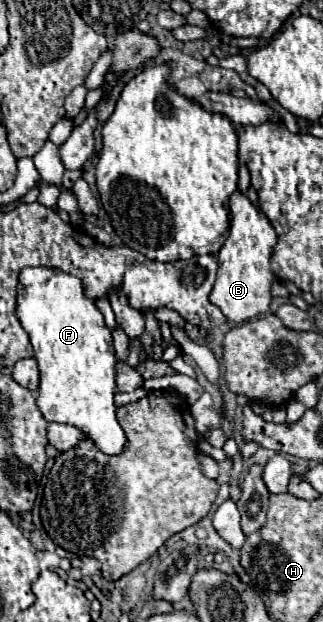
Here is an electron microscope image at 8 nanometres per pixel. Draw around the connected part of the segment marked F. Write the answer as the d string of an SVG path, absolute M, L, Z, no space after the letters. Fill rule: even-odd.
M26 267L20 273L18 283L18 319L30 335L34 347L34 357L40 367L40 385L36 405L42 411L46 421L56 421L64 425L78 427L94 445L106 455L120 455L126 445L126 435L116 419L116 355L112 347L112 333L104 325L102 313L96 305L86 299L82 281L74 275L62 273L60 269L50 267Z

